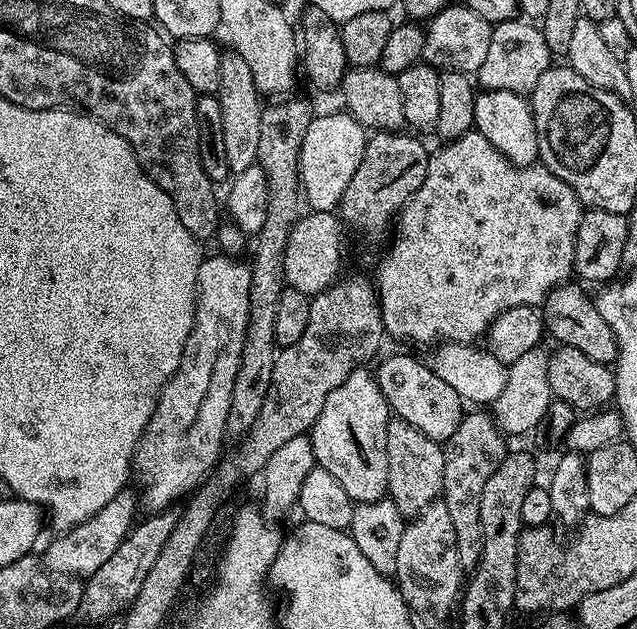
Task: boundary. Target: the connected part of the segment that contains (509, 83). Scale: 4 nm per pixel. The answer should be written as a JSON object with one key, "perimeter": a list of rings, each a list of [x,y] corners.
{"perimeter":[[[524,18],[507,20],[493,27],[486,59],[474,76],[481,89],[490,92],[510,90],[519,96],[528,96],[534,90],[534,86],[538,86],[538,78],[542,78],[542,74],[553,60],[554,53],[546,46],[544,33],[535,23]]]}

